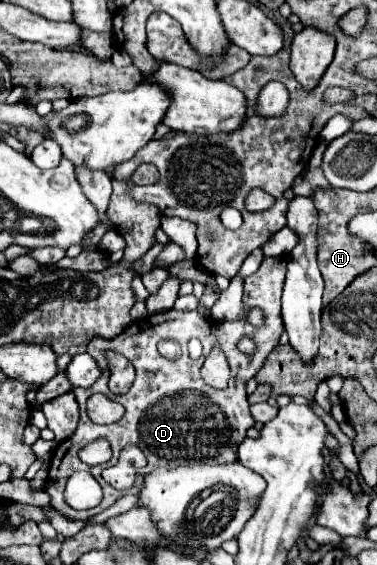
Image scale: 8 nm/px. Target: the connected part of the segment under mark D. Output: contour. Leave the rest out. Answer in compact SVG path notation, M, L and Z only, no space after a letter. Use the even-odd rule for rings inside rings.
M264 257L260 269L258 269L254 275L246 277L246 287L244 287L244 297L242 297L242 301L244 301L244 307L246 307L246 309L254 309L254 307L262 309L262 313L264 313L264 325L262 325L262 327L254 327L254 325L250 325L250 323L244 321L244 319L226 321L226 323L210 323L210 321L202 319L196 311L188 311L188 313L186 313L186 311L170 309L170 311L156 313L156 315L148 315L146 319L134 321L130 327L126 327L126 329L124 329L118 337L114 337L114 339L96 337L96 339L90 341L88 353L100 363L100 367L102 367L102 365L108 365L108 363L106 363L106 357L104 357L104 351L116 351L116 353L124 355L124 357L134 365L134 369L136 369L136 379L134 379L134 383L132 383L130 391L128 391L126 395L120 395L120 397L110 393L110 389L108 389L108 377L106 377L106 375L102 375L100 381L94 383L94 387L88 387L88 389L76 387L76 389L74 389L76 401L78 401L78 405L80 405L80 423L78 423L76 433L74 433L70 439L58 443L58 447L56 447L54 453L52 453L50 467L48 467L46 493L50 495L50 505L52 505L56 511L60 511L62 515L66 515L66 517L70 517L70 519L80 519L80 521L84 521L84 519L90 519L92 515L96 515L96 513L108 509L118 497L122 497L122 491L116 491L114 487L110 487L110 485L102 479L100 473L102 473L104 465L96 465L96 467L90 467L90 473L96 477L96 481L98 481L98 483L102 485L102 489L104 489L104 499L102 499L102 503L100 503L98 507L94 507L94 509L88 509L88 511L76 511L76 509L70 509L70 507L66 505L66 501L62 501L62 493L64 493L64 487L66 487L66 481L68 481L70 473L72 473L72 471L86 471L86 465L78 459L80 447L84 447L86 441L94 441L94 439L100 439L100 437L108 439L110 445L112 445L112 449L114 449L112 459L106 463L108 467L116 463L120 449L122 449L124 445L128 445L128 443L138 445L138 447L146 453L146 457L148 457L148 467L146 467L146 471L156 469L156 467L180 467L180 465L188 465L188 463L192 463L192 461L196 461L196 459L198 459L198 461L204 461L204 463L216 463L216 465L226 465L226 463L238 461L238 445L244 441L246 431L248 431L250 427L254 427L254 423L256 423L256 421L252 419L250 411L248 411L246 381L252 379L252 377L258 373L258 369L262 367L264 359L266 359L266 357L270 355L270 351L278 345L278 339L280 339L280 335L282 335L282 331L284 331L284 323L282 323L282 315L280 315L280 295L282 295L282 285L284 285L284 275L286 275L286 263L288 263L286 257ZM192 337L198 337L200 343L202 343L202 347L204 347L202 357L196 359L196 361L192 361L190 355L188 355L188 341L190 341ZM242 337L250 337L250 339L254 341L254 345L256 345L254 355L244 355L244 353L238 351L236 345L238 345L238 341L240 341ZM162 339L174 339L174 341L178 341L178 343L182 345L182 355L180 355L180 359L170 361L170 359L164 359L164 357L156 351L156 343L162 341ZM214 345L218 345L218 347L222 349L222 353L224 353L226 359L228 359L230 371L232 371L230 383L228 383L228 387L226 387L224 391L214 389L214 387L210 387L210 385L204 385L204 381L200 379L200 367L202 367L206 355L212 351ZM92 393L106 393L106 395L112 397L114 401L122 403L122 405L126 407L126 415L124 415L118 423L112 423L112 425L96 425L96 423L92 423L90 417L88 417L88 413L86 413L86 399L88 399Z

